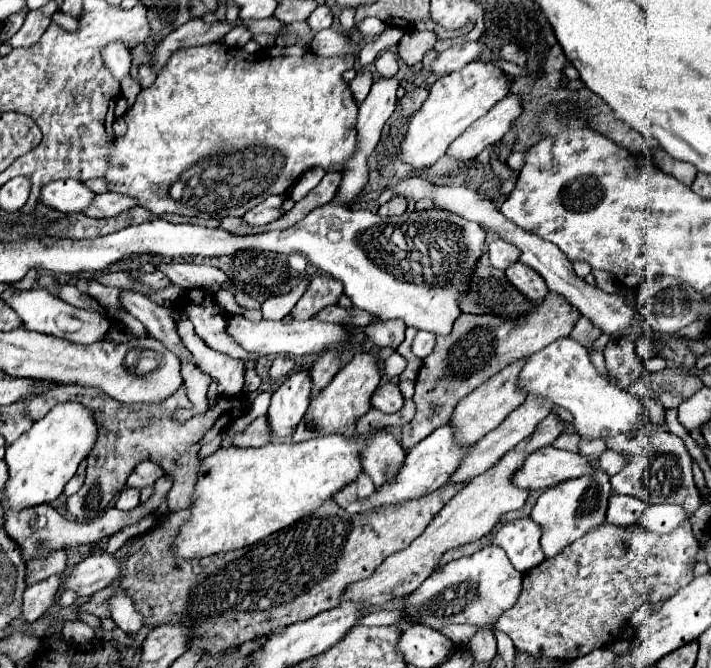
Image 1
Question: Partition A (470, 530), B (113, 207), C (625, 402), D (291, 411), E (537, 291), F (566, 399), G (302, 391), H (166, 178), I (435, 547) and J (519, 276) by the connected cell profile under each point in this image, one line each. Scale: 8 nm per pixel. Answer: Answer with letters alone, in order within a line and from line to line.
A I
B
C F
D G
E J
H

